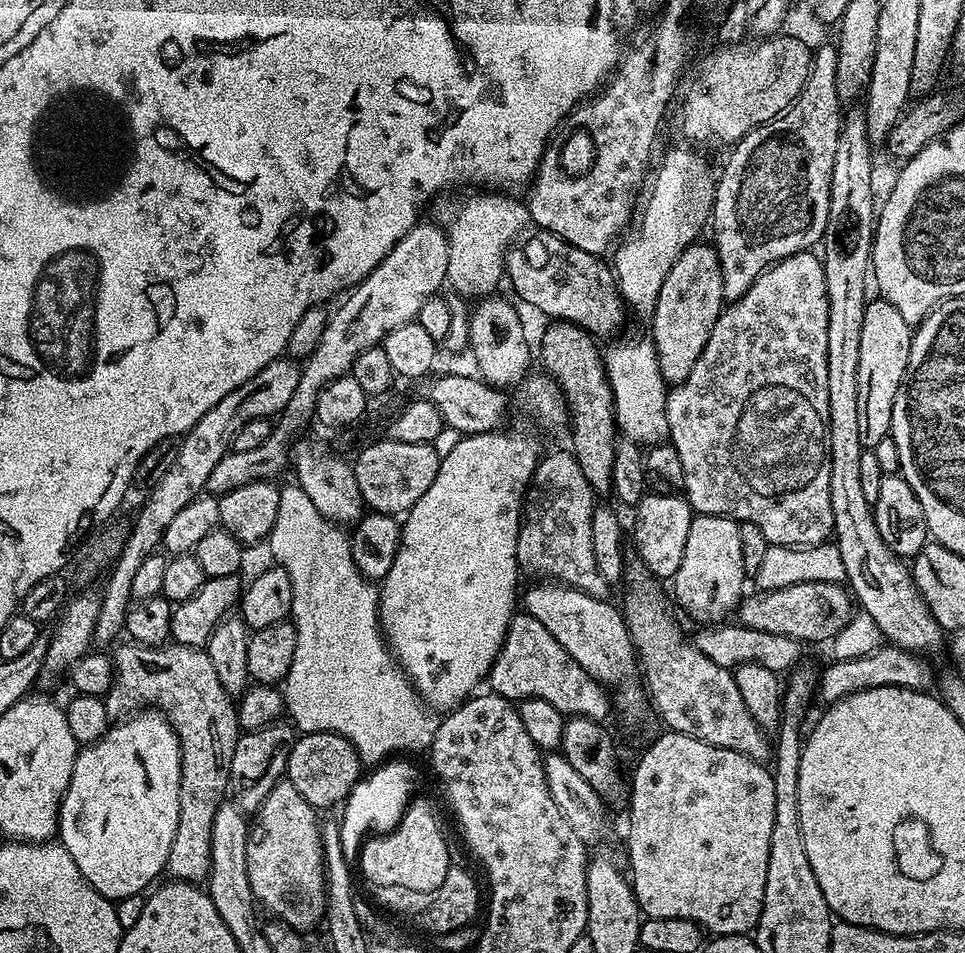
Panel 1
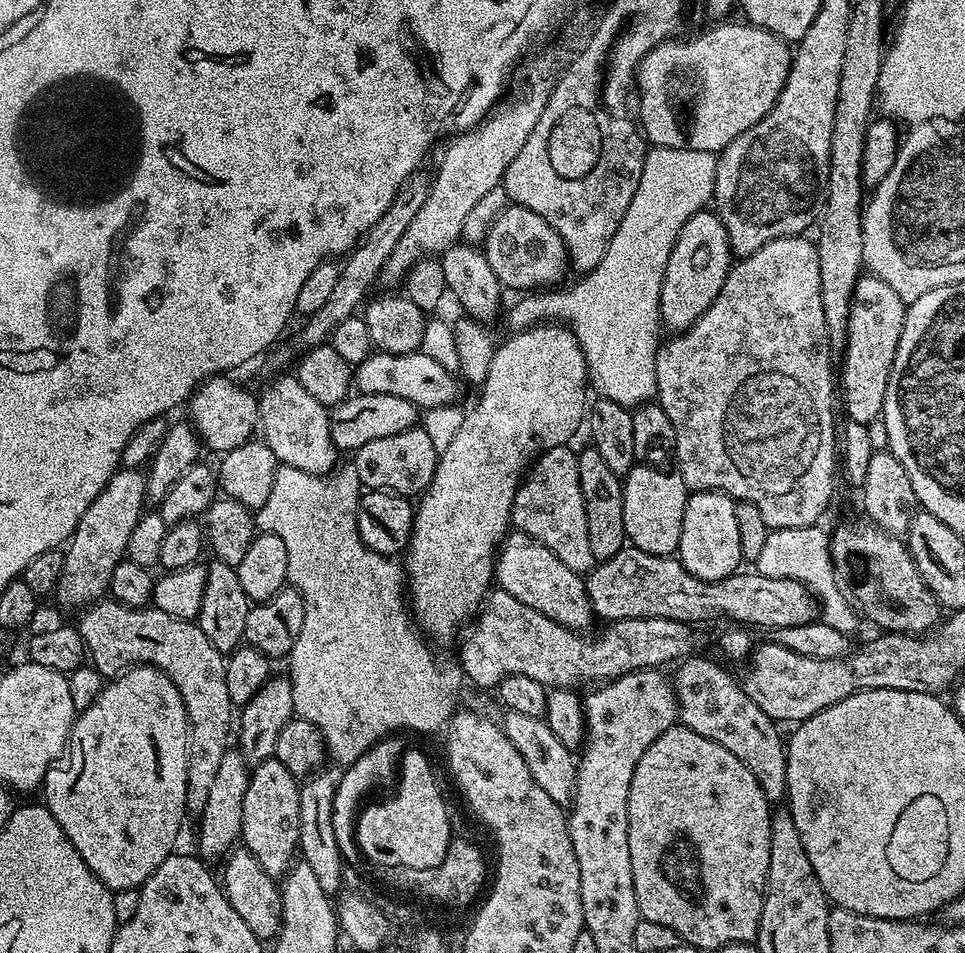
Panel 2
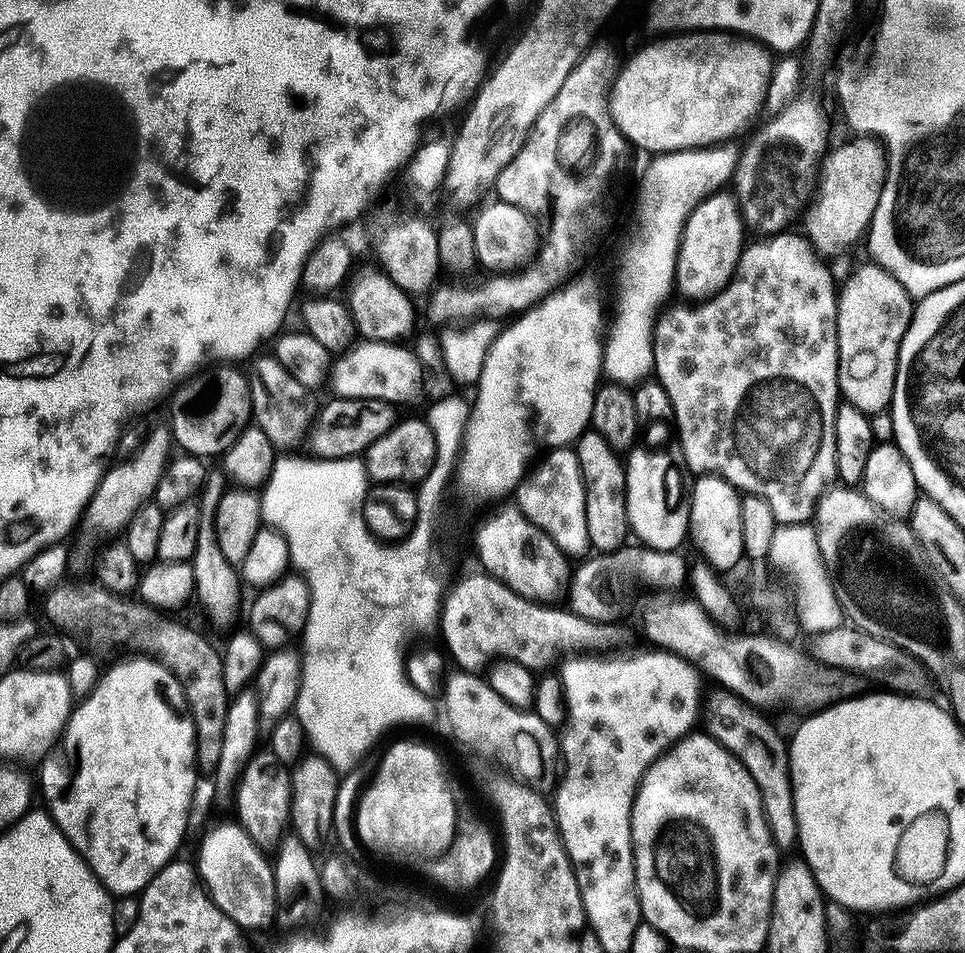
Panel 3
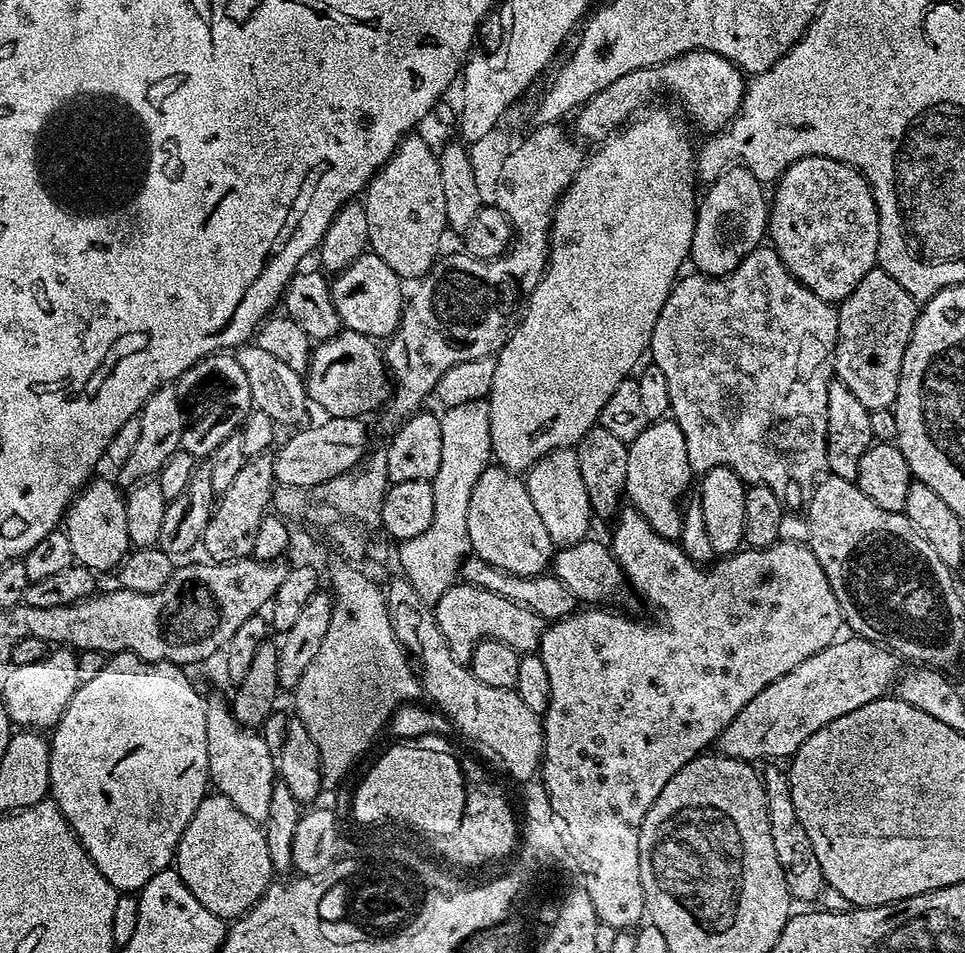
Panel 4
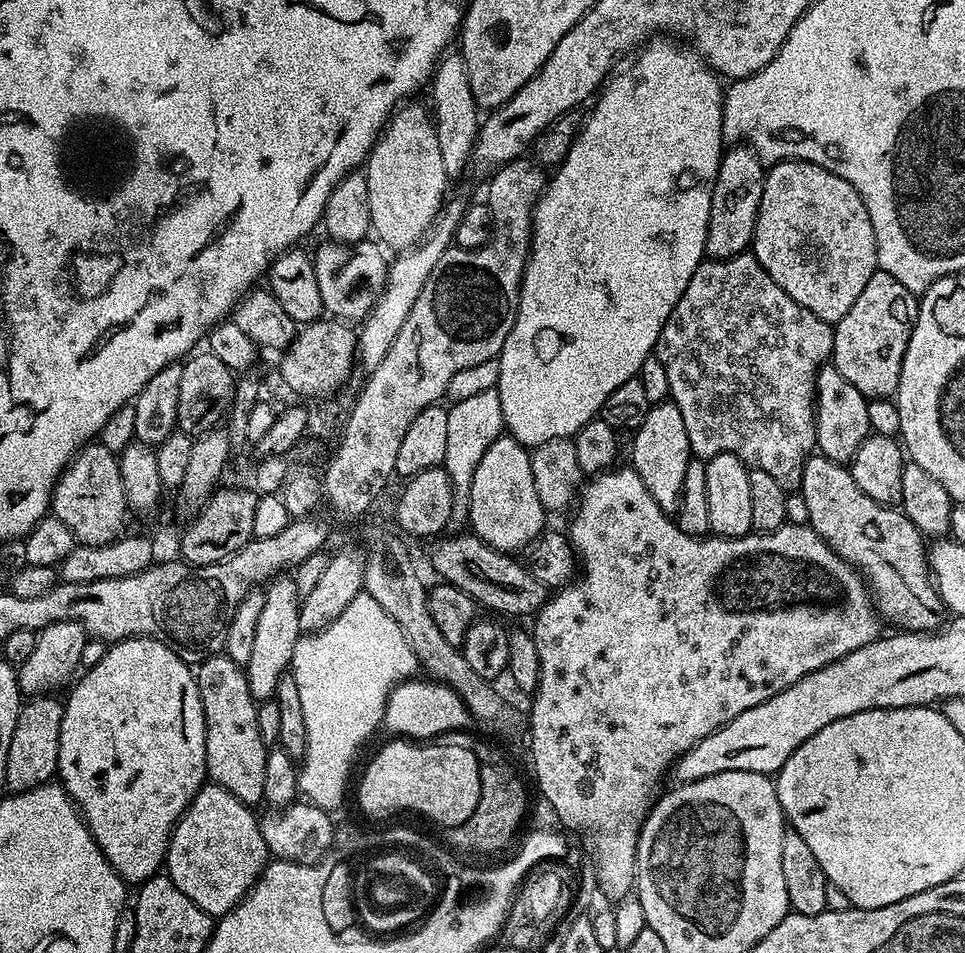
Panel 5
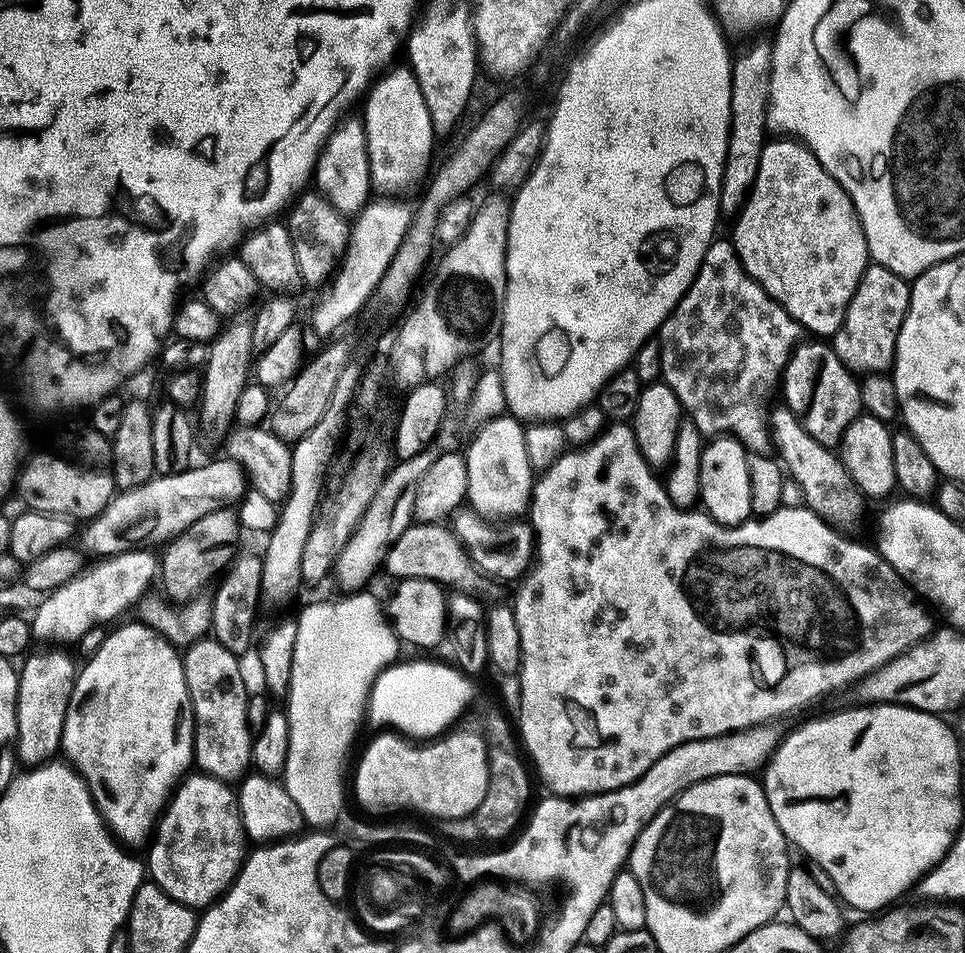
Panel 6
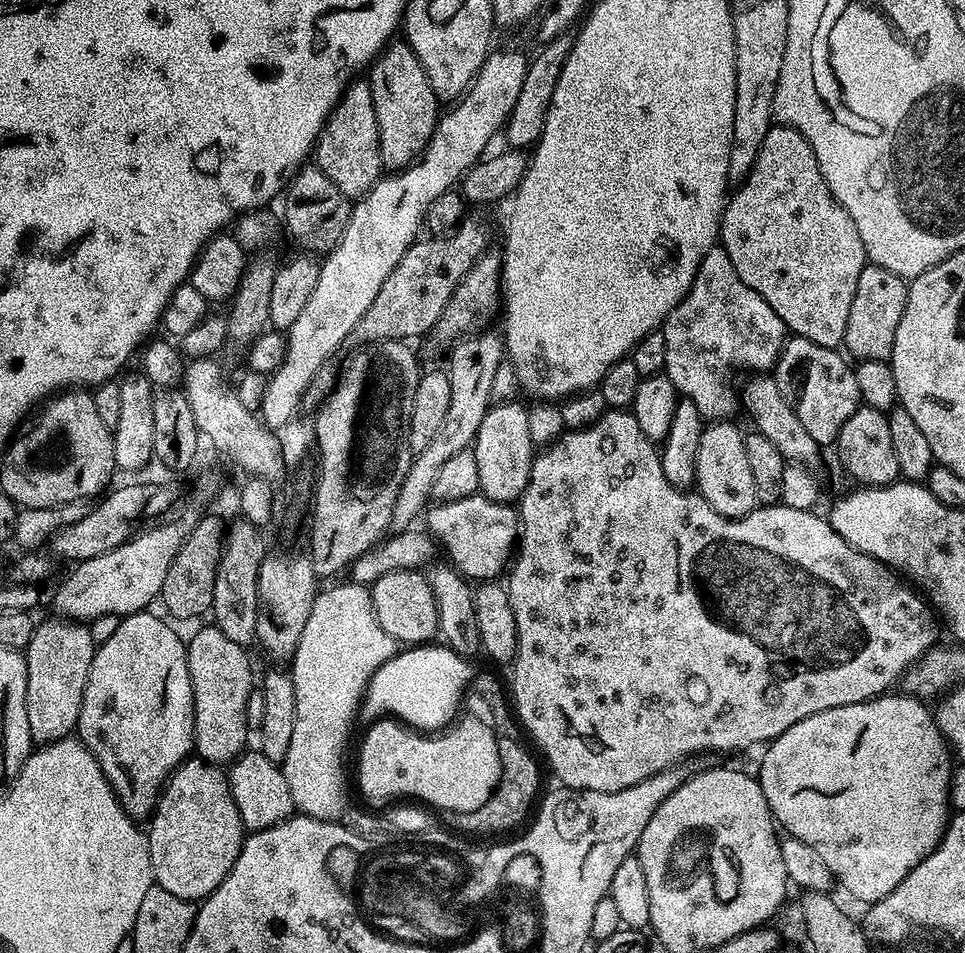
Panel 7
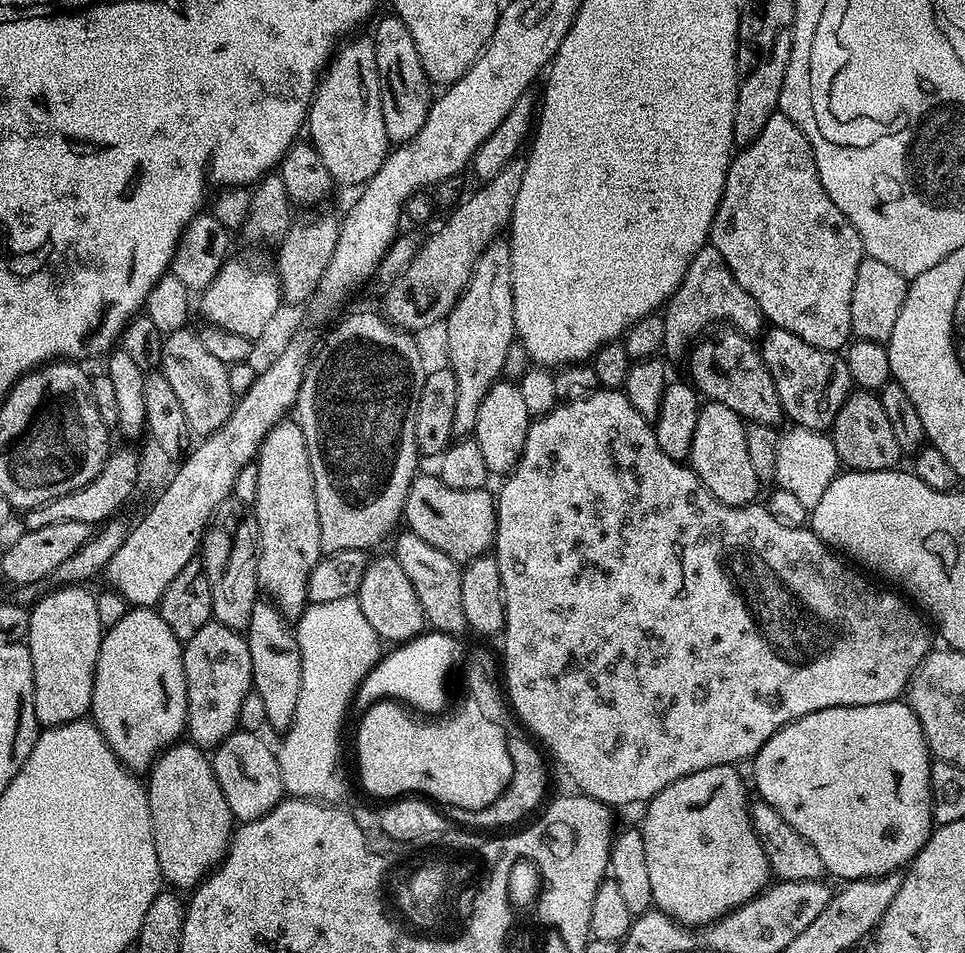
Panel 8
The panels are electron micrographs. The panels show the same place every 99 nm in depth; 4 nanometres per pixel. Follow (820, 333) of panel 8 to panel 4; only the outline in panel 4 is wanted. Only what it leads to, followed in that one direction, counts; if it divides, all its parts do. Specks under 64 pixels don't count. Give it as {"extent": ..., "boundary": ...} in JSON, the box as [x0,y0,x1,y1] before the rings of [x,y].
{"extent":[767,156,880,302],"boundary":[[[801,156],[782,172],[776,184],[776,193],[770,196],[767,239],[797,282],[818,294],[818,298],[843,302],[878,264],[880,215],[876,209],[876,199],[872,197],[872,186],[859,168],[840,160],[831,160],[829,156]]]}

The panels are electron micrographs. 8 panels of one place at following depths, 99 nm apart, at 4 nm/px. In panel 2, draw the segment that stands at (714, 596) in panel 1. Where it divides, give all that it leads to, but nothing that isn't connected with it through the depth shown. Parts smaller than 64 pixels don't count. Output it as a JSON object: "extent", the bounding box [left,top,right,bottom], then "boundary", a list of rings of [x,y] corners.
{"extent":[678,492,742,581],"boundary":[[[692,492],[682,518],[682,538],[678,559],[692,576],[703,581],[717,581],[733,575],[742,564],[738,542],[737,501],[725,492]]]}

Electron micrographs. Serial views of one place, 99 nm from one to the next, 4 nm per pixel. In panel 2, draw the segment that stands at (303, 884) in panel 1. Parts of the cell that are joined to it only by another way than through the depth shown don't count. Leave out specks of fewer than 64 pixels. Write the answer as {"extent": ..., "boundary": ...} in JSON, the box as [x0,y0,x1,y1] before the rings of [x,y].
{"extent":[242,758,300,878],"boundary":[[[275,758],[261,763],[251,775],[245,794],[245,820],[242,837],[243,847],[257,862],[268,877],[280,878],[292,867],[300,847],[300,789],[297,777],[288,773],[288,768]]]}

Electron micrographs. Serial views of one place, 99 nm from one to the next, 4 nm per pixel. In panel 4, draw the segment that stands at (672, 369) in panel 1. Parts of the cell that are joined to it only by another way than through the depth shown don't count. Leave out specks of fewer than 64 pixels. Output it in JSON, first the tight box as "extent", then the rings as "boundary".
{"extent":[690,166,770,278],"boundary":[[[728,166],[724,173],[713,182],[712,185],[708,188],[708,193],[703,193],[702,199],[699,201],[697,210],[696,210],[696,225],[694,226],[694,238],[692,239],[692,250],[690,253],[690,264],[693,264],[695,271],[697,273],[703,274],[709,278],[719,278],[721,276],[729,276],[729,274],[734,271],[734,269],[739,266],[739,264],[744,261],[755,248],[761,247],[762,241],[765,239],[767,230],[768,230],[768,210],[770,207],[769,197],[764,196],[764,188],[760,185],[760,180],[755,176],[753,169],[748,166]]]}

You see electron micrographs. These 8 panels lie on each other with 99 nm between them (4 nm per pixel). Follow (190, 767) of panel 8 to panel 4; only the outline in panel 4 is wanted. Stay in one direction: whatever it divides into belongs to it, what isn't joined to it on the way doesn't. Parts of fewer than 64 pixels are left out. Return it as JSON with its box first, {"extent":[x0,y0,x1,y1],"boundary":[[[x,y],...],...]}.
{"extent":[174,794,274,918],"boundary":[[[219,794],[205,796],[190,818],[176,847],[174,867],[190,894],[206,910],[225,918],[239,918],[249,912],[274,880],[264,828],[246,818],[230,798]]]}

